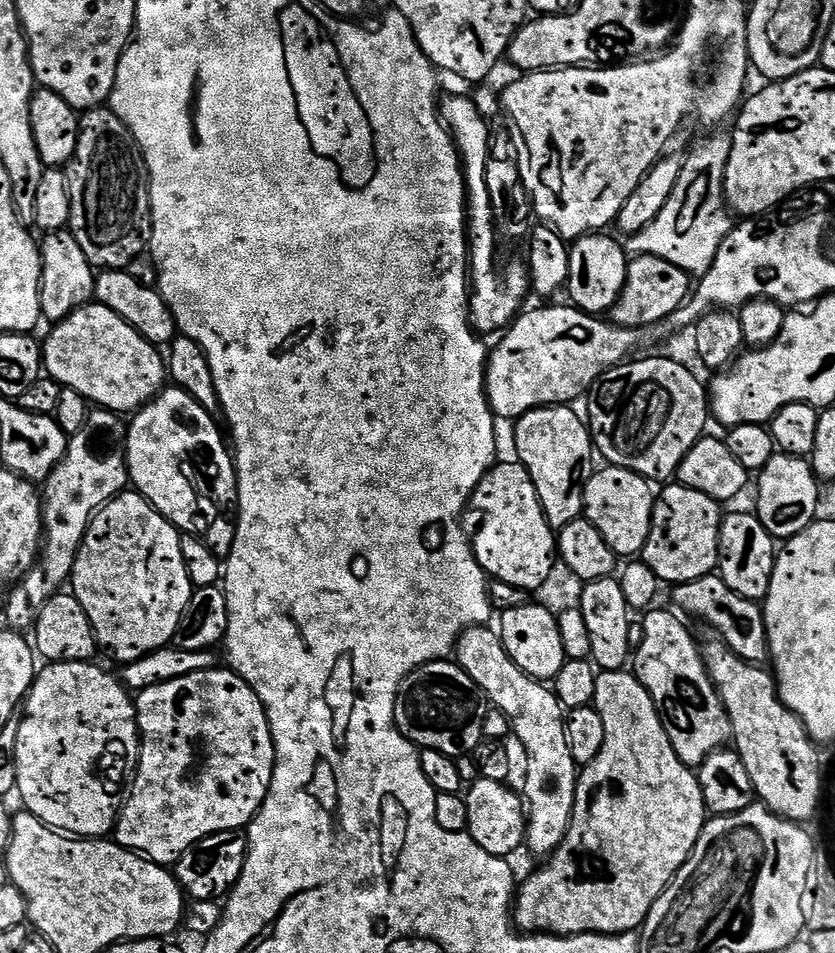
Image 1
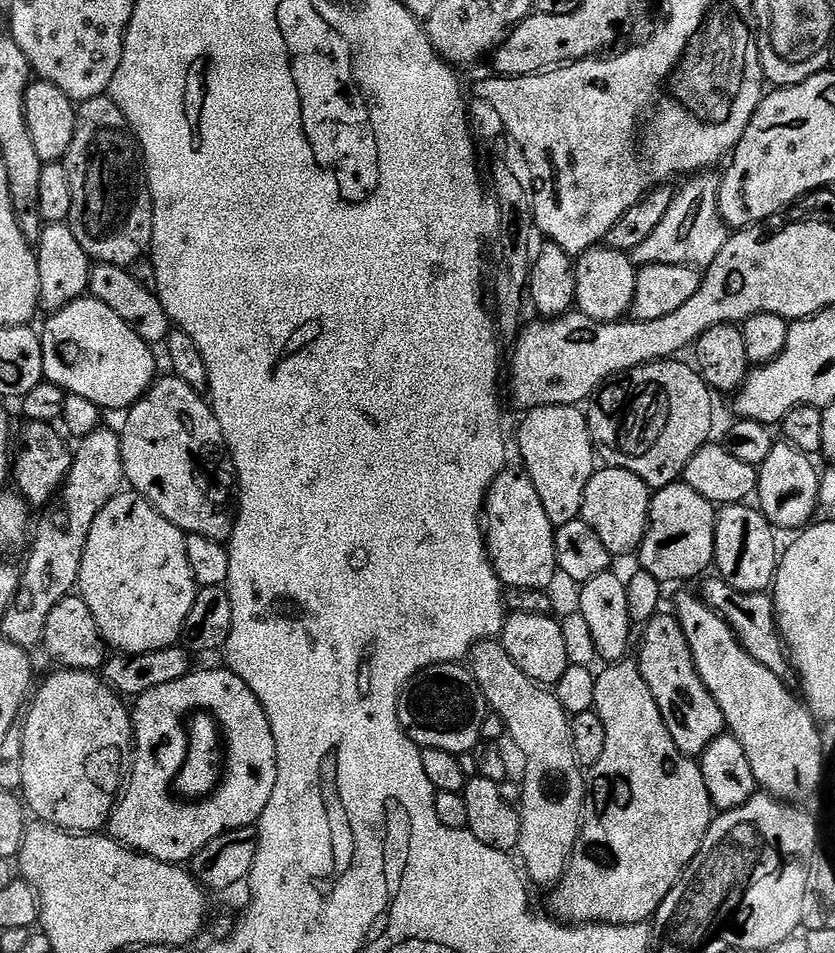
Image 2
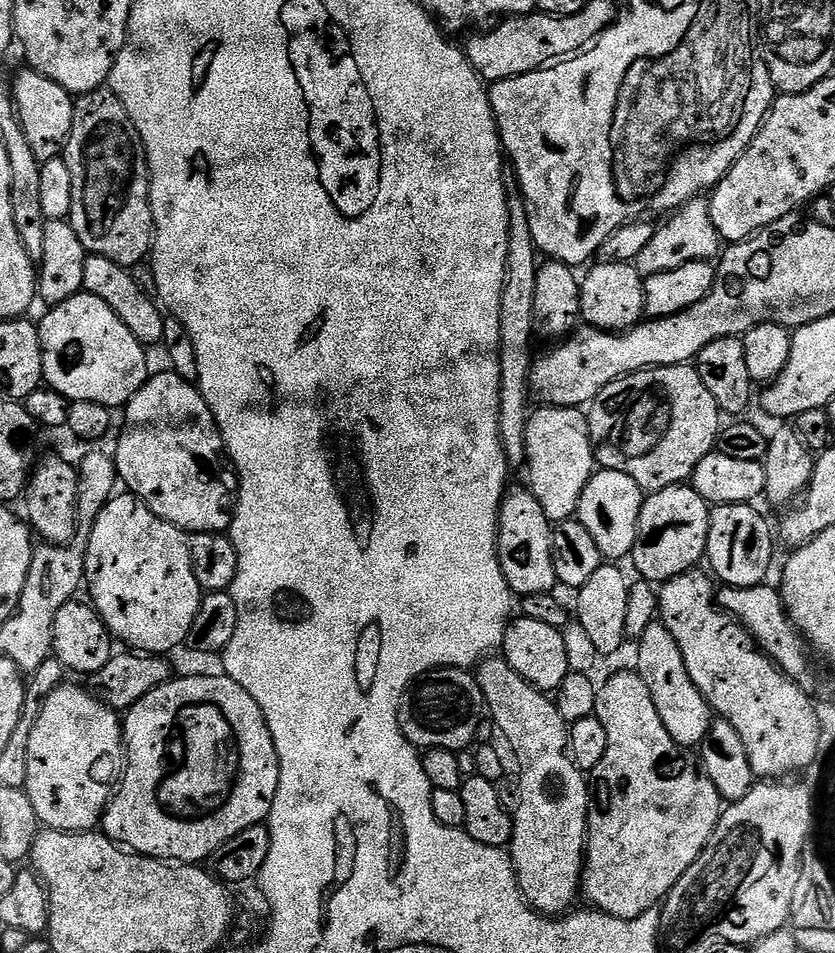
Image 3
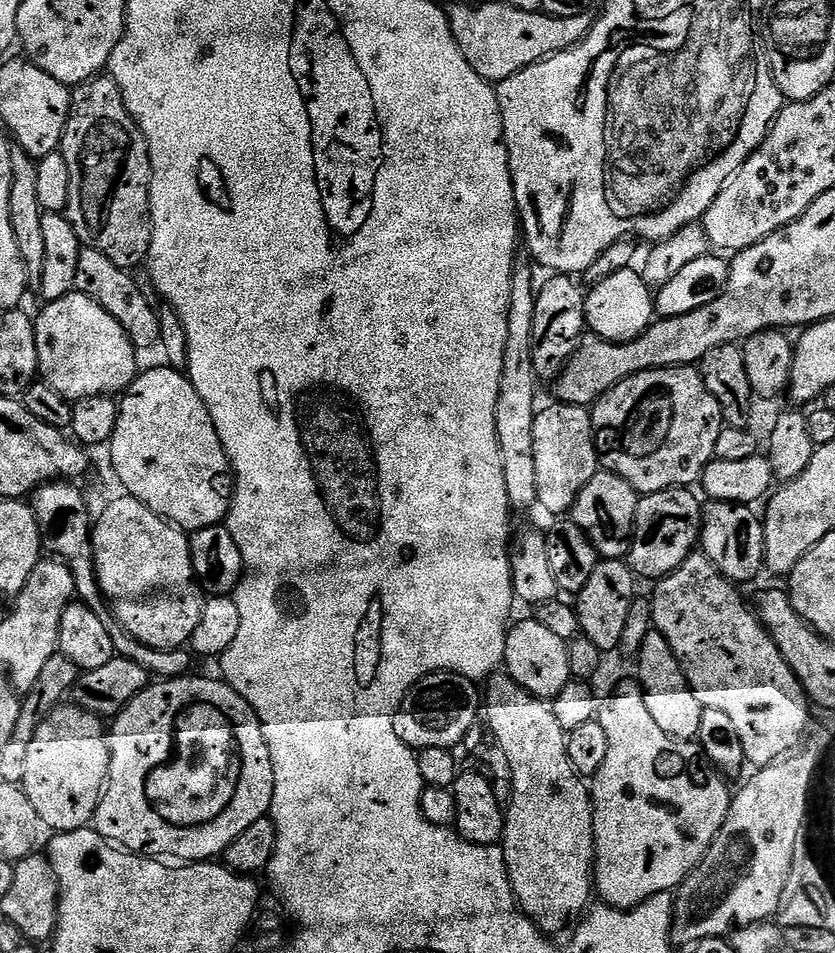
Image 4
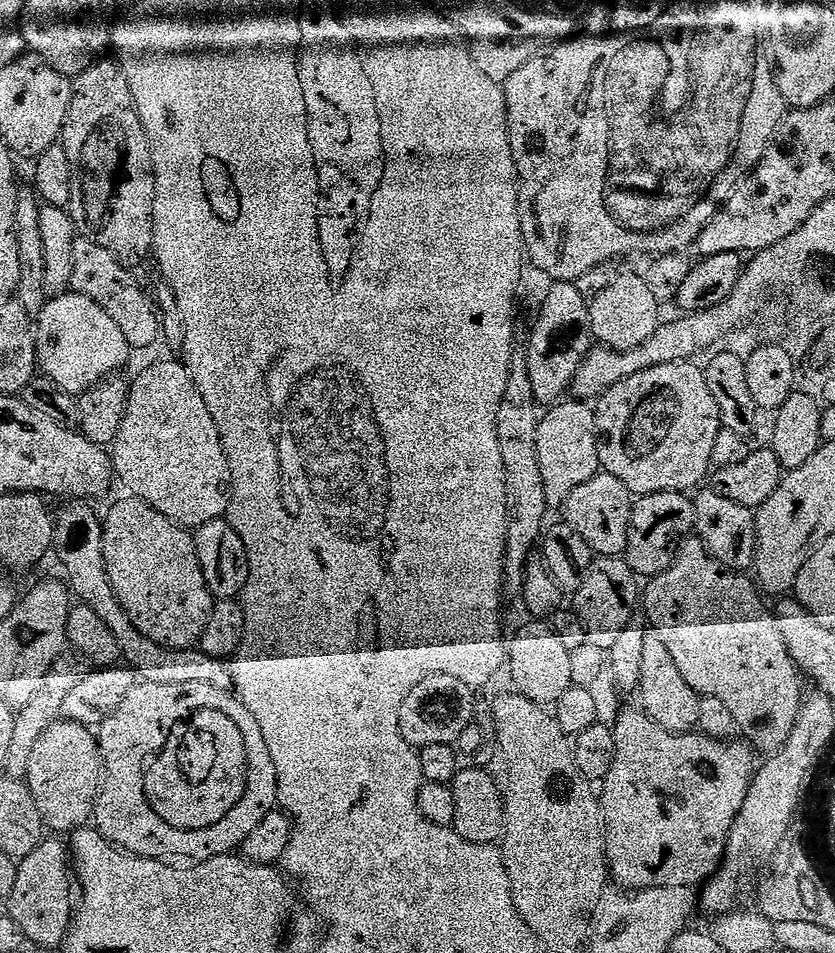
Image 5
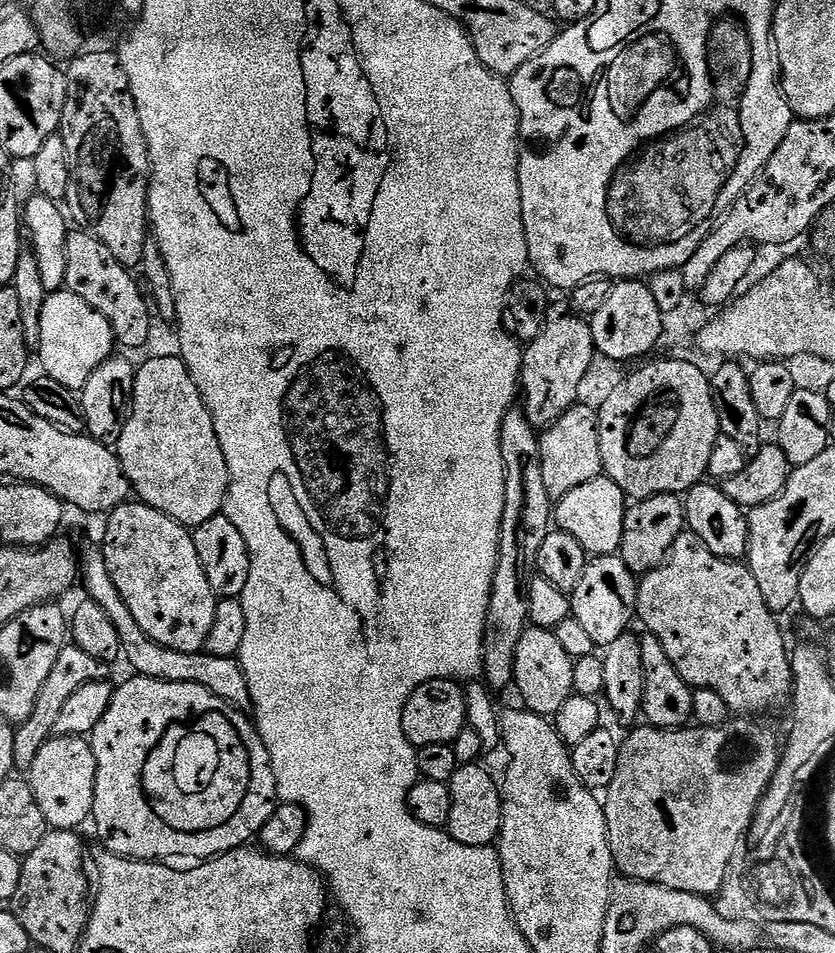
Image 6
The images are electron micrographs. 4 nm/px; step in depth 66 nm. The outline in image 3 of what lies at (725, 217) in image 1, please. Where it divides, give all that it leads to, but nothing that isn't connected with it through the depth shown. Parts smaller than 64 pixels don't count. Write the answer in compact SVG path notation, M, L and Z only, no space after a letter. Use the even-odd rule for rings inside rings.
M691 199L684 207L677 208L665 220L668 221L656 228L654 238L650 238L646 250L642 250L642 254L638 254L638 258L634 262L640 276L647 278L654 274L662 274L666 270L674 270L686 262L695 260L712 262L721 255L722 241L718 230L714 230L707 199Z

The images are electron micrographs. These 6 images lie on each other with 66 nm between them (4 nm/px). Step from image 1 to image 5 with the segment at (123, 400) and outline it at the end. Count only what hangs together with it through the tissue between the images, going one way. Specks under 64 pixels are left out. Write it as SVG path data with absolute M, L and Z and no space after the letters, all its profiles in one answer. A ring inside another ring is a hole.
M69 291L62 296L53 296L45 304L40 315L34 324L36 333L36 362L39 371L47 376L49 380L58 382L62 390L73 394L87 392L93 384L121 371L120 367L128 360L130 349L123 336L122 330L118 330L118 325L111 320L110 314L102 310L90 298L79 296L74 291Z

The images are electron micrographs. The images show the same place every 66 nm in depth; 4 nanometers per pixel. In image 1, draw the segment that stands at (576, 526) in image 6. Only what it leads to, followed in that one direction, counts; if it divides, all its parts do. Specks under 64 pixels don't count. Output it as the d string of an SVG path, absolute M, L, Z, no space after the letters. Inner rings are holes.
M604 466L601 472L600 469L593 471L586 482L583 519L589 520L594 530L606 538L606 546L614 550L616 557L636 558L643 553L650 538L652 512L656 509L656 496L652 488L653 485L637 472L611 466Z

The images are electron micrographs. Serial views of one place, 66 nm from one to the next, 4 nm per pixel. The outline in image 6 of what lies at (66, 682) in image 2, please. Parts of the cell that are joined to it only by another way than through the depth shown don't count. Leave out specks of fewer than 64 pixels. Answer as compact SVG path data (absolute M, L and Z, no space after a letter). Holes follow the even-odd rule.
M55 736L47 740L38 750L38 758L34 758L34 766L30 769L30 783L34 790L34 798L38 798L38 807L46 818L49 829L76 830L79 824L88 824L94 806L94 786L96 785L96 759L91 743L82 736Z

